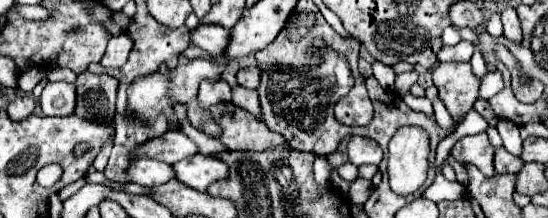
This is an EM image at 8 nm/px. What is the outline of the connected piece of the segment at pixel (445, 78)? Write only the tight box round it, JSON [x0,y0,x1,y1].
[435,64,479,126]

